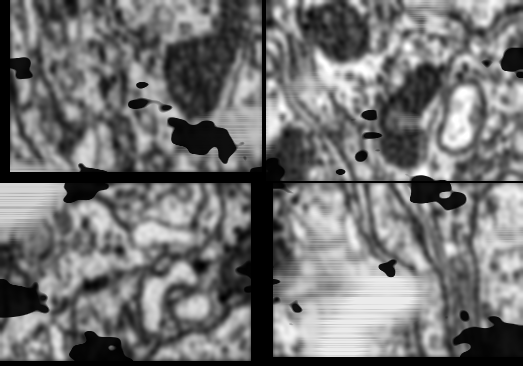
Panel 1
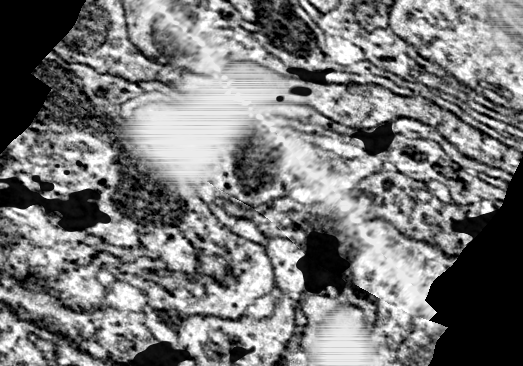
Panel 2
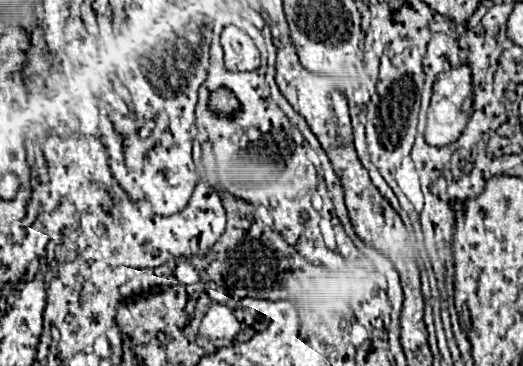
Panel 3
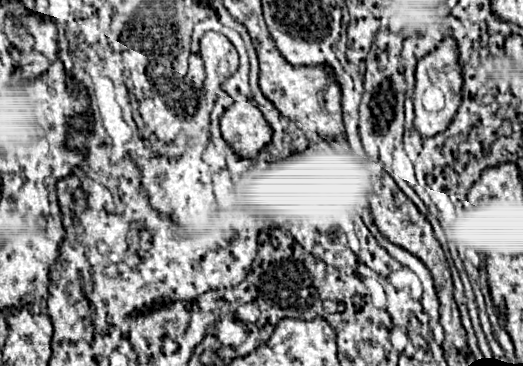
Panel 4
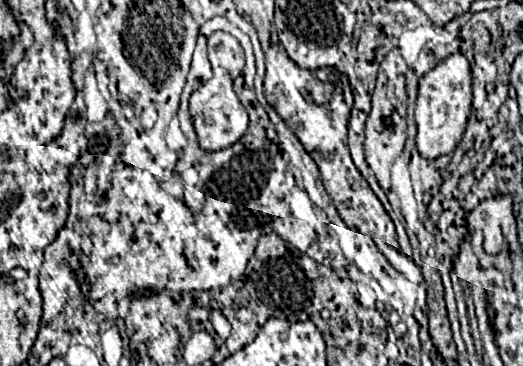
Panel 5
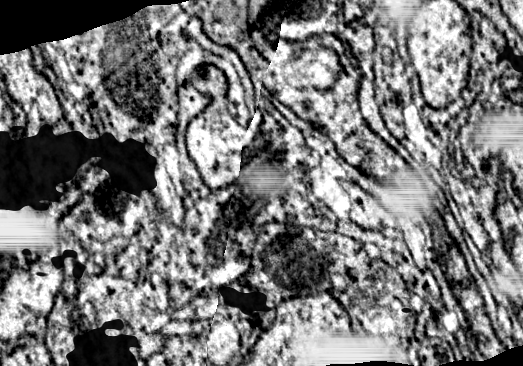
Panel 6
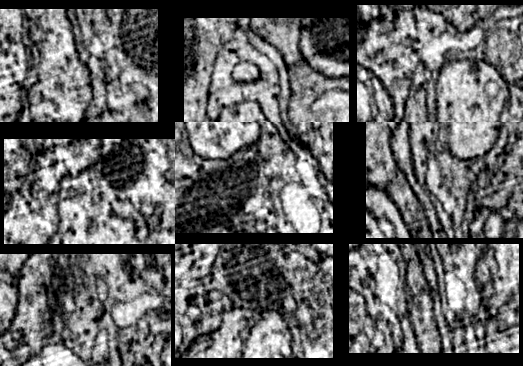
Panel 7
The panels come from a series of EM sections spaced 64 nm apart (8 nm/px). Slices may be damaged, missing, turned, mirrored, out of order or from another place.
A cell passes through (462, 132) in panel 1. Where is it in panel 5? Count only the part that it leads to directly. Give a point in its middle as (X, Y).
(443, 104)

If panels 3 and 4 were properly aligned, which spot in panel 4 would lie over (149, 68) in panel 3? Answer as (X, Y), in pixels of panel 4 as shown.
(167, 99)

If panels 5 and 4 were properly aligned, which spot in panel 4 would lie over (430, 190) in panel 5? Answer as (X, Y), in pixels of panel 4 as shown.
(432, 171)

